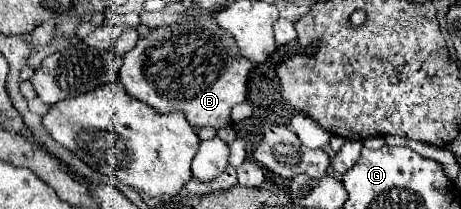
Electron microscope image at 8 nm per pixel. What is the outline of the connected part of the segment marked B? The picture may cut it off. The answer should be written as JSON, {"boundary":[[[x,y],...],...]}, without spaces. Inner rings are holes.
{"boundary":[[[196,17],[188,23],[172,23],[156,27],[150,37],[138,39],[136,47],[122,57],[120,67],[120,81],[126,93],[146,105],[150,105],[158,113],[172,113],[182,111],[186,121],[192,127],[214,127],[222,129],[230,125],[230,111],[236,103],[246,99],[246,81],[252,63],[244,61],[234,45],[234,39],[228,33],[222,33],[210,17]]]}

